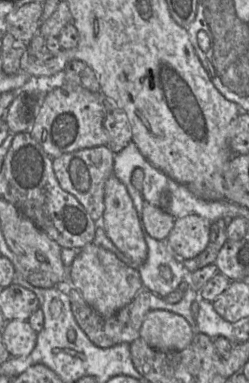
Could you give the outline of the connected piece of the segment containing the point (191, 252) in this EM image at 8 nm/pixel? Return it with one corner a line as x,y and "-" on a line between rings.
199,215
177,218
165,241
175,254
192,259
207,247
210,227
211,223

